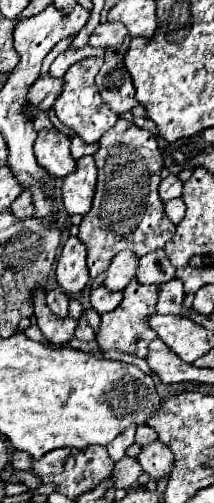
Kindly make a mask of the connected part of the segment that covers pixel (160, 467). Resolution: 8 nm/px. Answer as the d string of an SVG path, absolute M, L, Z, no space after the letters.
M156 441L154 445L142 447L142 451L136 459L142 465L144 473L148 473L154 481L160 481L162 477L168 477L174 469L172 451L166 445L162 445L160 441Z

